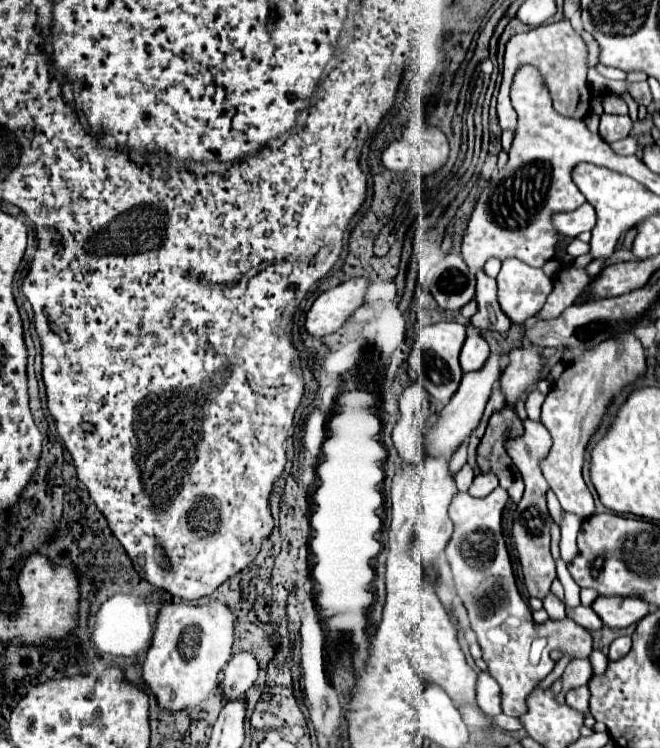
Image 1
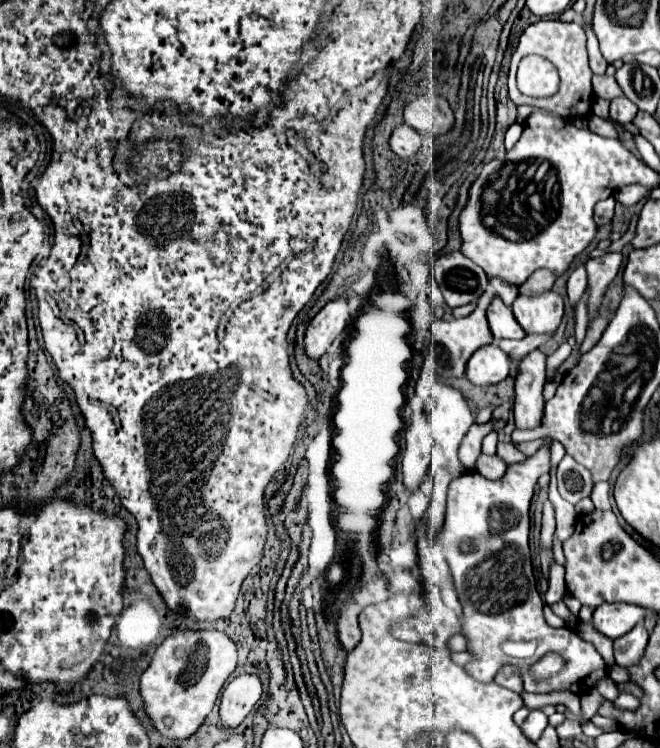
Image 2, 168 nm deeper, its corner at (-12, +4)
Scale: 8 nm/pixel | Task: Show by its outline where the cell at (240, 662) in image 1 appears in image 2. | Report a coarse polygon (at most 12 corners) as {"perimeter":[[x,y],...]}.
{"perimeter":[[256,675],[232,679],[220,699],[220,723],[236,729],[262,695]]}

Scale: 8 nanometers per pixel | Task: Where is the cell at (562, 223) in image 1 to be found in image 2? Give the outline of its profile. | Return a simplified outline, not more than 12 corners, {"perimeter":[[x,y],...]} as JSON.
{"perimeter":[[614,199],[596,203],[596,225],[606,225],[614,215]]}

